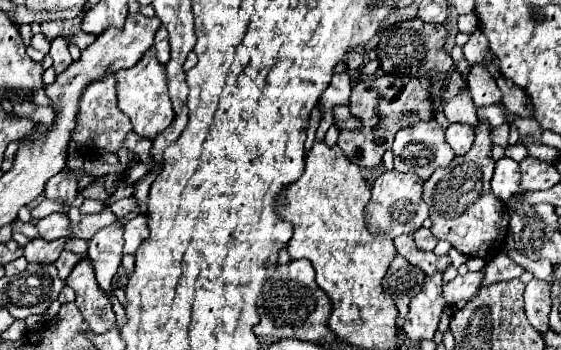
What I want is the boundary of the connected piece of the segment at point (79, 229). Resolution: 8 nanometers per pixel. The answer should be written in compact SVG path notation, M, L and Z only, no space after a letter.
M70 208L68 216L70 216L70 222L74 226L72 232L84 240L90 240L90 236L94 236L96 230L100 230L116 220L114 214L110 212L110 208L106 208L102 214L92 214L92 216L84 216L84 214L80 214L78 208Z

